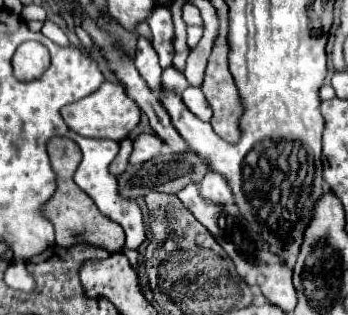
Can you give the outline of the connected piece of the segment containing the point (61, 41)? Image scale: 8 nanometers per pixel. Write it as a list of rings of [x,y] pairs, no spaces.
[[[46,21],[46,23],[44,23],[42,33],[44,33],[48,39],[52,39],[54,43],[58,43],[60,47],[66,47],[66,45],[68,45],[68,37],[64,35],[64,31],[62,31],[58,25],[50,23],[50,21]]]

